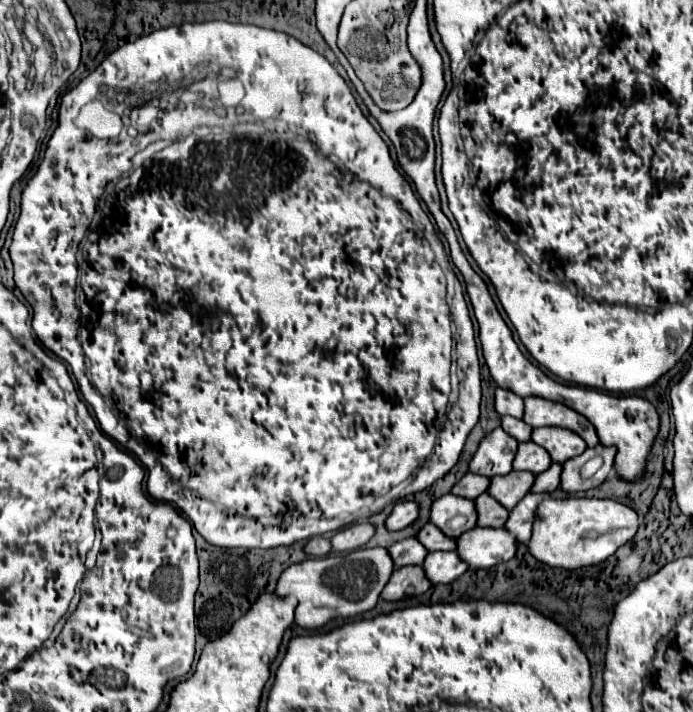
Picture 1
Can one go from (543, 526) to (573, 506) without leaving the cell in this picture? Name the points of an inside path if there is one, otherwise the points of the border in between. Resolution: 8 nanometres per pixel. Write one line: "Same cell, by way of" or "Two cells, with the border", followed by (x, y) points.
Same cell, by way of (548, 533)

